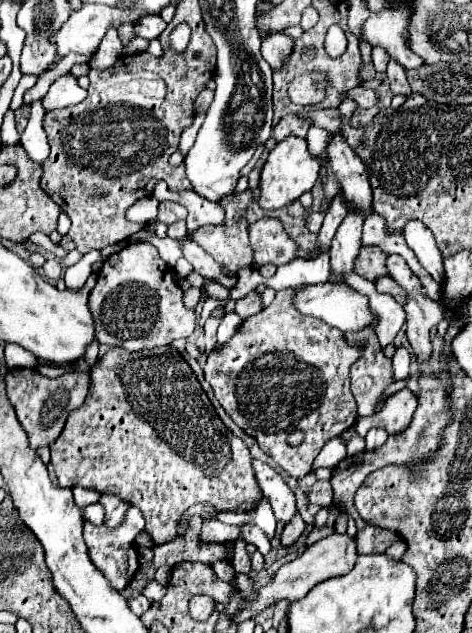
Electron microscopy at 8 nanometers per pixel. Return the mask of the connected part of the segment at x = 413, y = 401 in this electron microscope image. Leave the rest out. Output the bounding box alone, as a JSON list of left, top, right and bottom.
[355,388,417,438]

